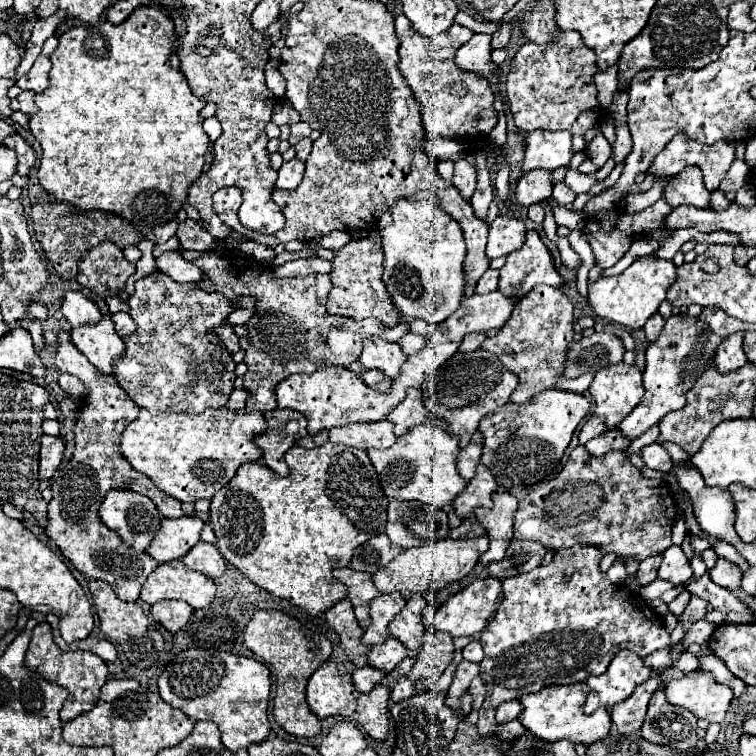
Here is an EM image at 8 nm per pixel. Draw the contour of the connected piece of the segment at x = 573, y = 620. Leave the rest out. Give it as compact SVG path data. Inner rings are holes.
M574 545L554 551L554 559L546 567L536 567L530 573L502 579L504 601L480 637L484 647L480 677L486 685L486 701L478 719L480 735L494 735L496 707L504 701L520 699L526 693L538 693L550 685L582 683L590 675L602 675L614 655L622 649L630 649L640 657L646 657L648 653L670 645L670 633L666 631L662 617L652 613L646 601L632 593L626 585L612 583L608 575L600 571L602 557L604 555L596 545Z

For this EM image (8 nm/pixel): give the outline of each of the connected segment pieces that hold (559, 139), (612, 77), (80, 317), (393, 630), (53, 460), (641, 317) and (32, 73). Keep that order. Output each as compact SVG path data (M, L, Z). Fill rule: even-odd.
M530 131L526 139L524 171L532 169L560 169L568 167L574 157L572 137L566 131Z
M616 65L612 69L608 69L608 71L598 71L594 75L594 83L596 83L596 89L598 89L598 105L602 105L602 109L610 107L612 97L618 91L616 75L618 75L618 67Z
M66 291L62 301L62 313L72 327L78 325L96 325L100 321L100 311L96 303L84 297L80 291Z
M402 609L394 621L390 623L390 635L396 637L398 641L402 641L410 651L418 653L418 649L422 649L422 635L424 635L424 623L422 619L414 619L410 617L414 613L410 613L408 609Z
M42 437L42 449L40 449L40 479L46 481L54 475L60 461L64 457L64 443L60 437Z
M652 255L636 259L622 275L600 277L594 283L588 283L588 301L596 313L612 323L620 323L626 329L642 329L644 323L658 313L660 303L666 299L666 291L676 281L676 265L672 261L656 259Z
M40 55L40 57L34 61L32 69L30 69L26 75L22 75L22 77L16 81L16 85L18 85L20 89L24 89L24 91L42 93L42 91L46 89L46 85L48 85L48 57Z

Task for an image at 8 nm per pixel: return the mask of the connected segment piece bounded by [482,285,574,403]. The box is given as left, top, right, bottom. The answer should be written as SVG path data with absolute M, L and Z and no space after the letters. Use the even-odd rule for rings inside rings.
M536 285L528 297L516 303L506 325L494 337L488 337L482 343L484 351L494 353L504 363L504 367L508 367L520 379L510 401L526 403L536 393L554 387L556 379L562 377L564 357L574 337L572 325L572 303L562 293L562 289L550 285Z

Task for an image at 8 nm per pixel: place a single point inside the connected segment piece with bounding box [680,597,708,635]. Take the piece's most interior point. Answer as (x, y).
(697, 610)

